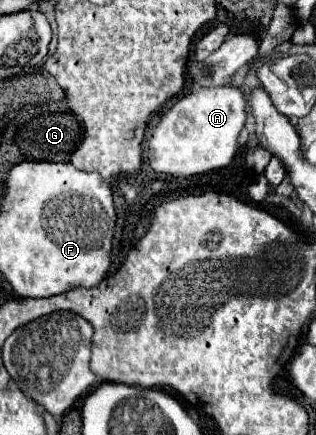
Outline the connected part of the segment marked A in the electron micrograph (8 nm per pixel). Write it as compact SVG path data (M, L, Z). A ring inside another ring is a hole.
M237 87L197 89L179 99L159 121L149 141L149 165L157 173L191 177L227 167L237 151L237 137L245 123L247 101Z

